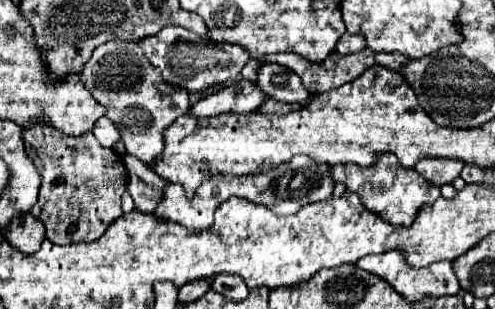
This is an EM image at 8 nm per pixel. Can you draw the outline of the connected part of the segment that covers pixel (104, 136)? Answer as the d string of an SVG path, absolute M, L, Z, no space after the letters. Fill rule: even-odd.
M103 116L103 118L97 120L97 126L93 128L93 134L99 140L99 144L101 146L107 146L107 148L113 148L115 142L121 140L119 130L113 126L113 122L107 116Z

